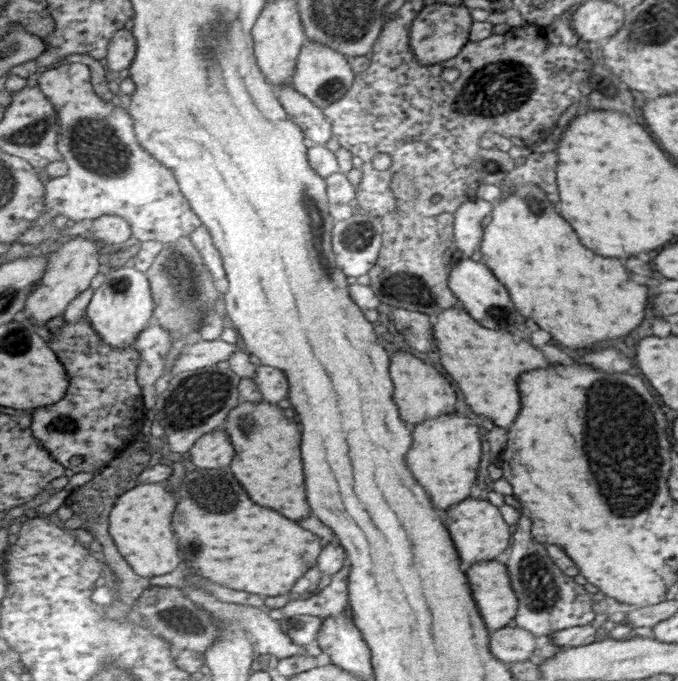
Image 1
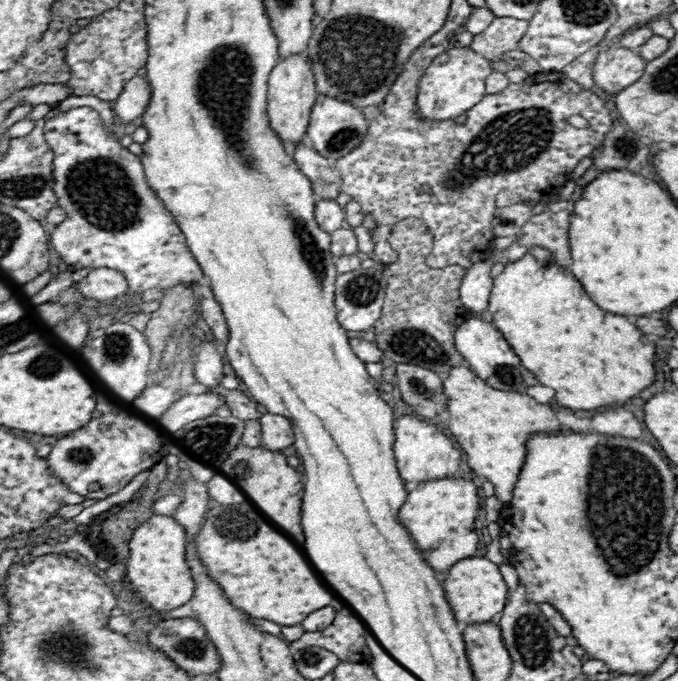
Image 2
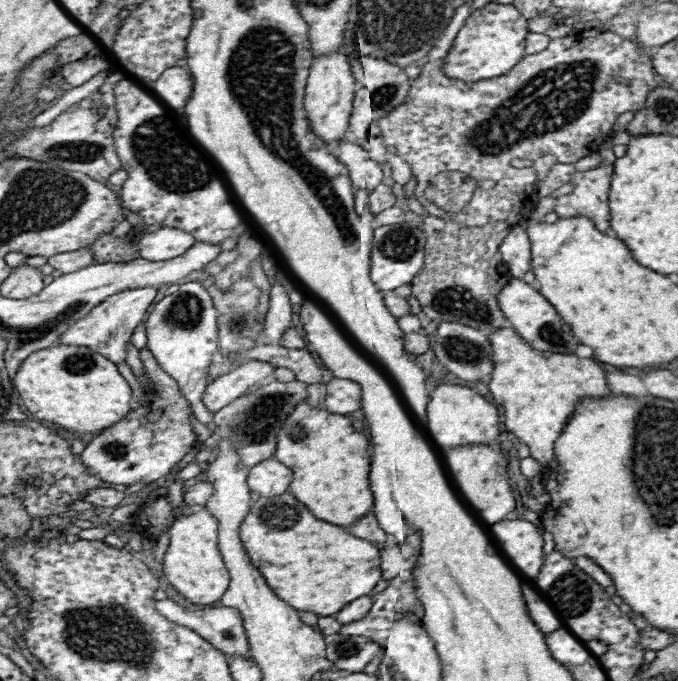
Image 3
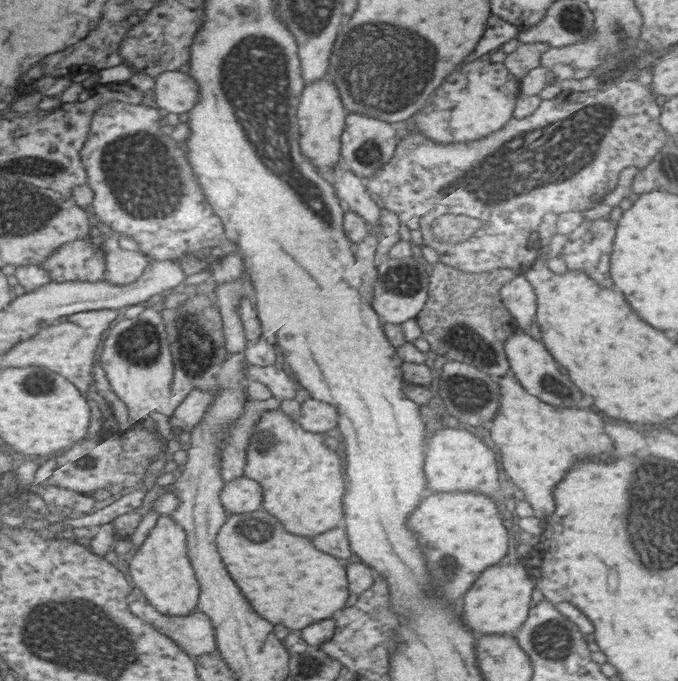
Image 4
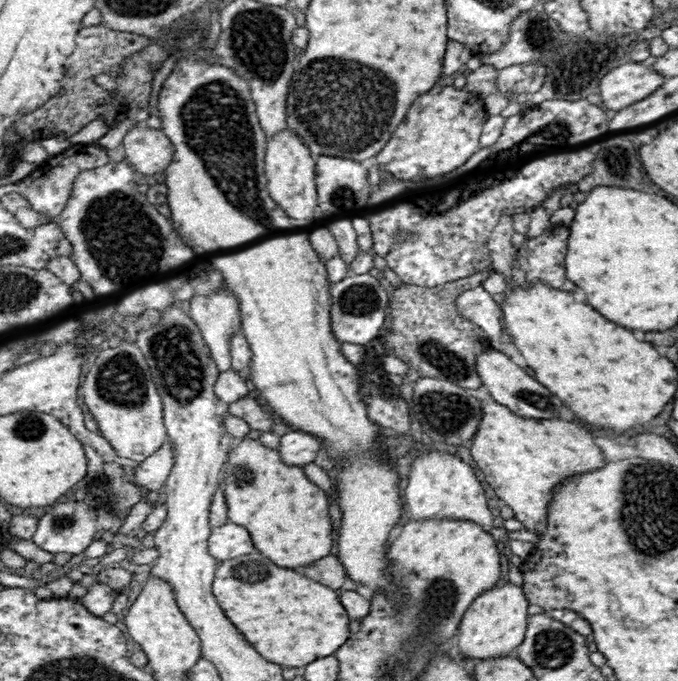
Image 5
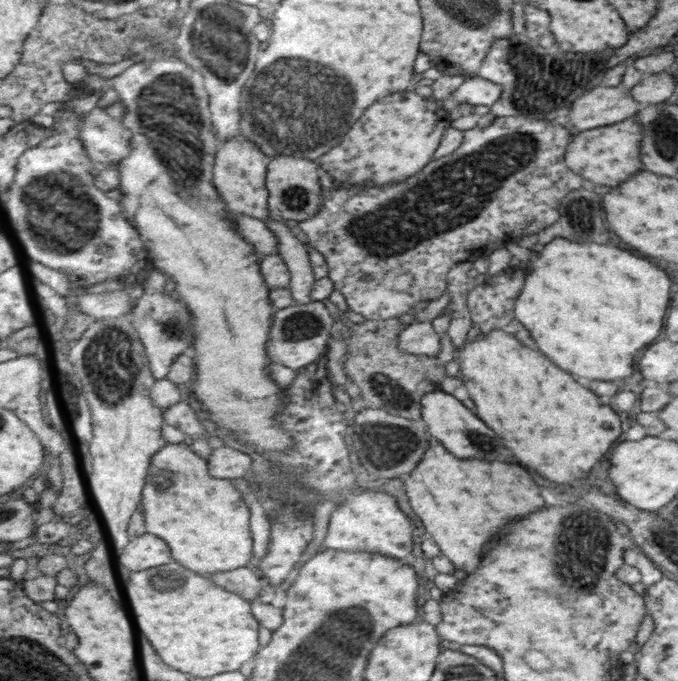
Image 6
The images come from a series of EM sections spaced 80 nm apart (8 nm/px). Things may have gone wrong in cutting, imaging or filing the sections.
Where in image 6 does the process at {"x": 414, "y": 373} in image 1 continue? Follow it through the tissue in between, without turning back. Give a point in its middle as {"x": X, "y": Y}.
{"x": 369, "y": 522}

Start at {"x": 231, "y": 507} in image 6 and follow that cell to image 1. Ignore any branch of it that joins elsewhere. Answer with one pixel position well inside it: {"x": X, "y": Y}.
{"x": 270, "y": 461}

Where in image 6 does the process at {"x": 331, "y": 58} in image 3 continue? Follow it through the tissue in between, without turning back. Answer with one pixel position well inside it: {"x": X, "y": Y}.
{"x": 242, "y": 167}

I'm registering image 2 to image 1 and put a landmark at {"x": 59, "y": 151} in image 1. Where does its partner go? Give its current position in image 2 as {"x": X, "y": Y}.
{"x": 61, "y": 200}

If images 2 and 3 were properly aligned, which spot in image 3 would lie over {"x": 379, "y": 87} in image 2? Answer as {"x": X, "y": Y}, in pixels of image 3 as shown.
{"x": 420, "y": 41}

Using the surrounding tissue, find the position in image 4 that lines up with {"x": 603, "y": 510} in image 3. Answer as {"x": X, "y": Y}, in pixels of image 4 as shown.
{"x": 591, "y": 557}

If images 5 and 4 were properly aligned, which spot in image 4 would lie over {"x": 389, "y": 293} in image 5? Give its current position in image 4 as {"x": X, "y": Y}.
{"x": 431, "y": 278}

